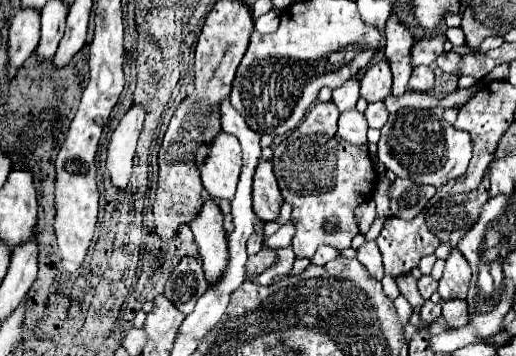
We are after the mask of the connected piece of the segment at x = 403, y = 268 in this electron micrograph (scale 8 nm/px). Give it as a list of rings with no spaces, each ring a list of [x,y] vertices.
[[[417,215],[411,221],[389,217],[381,235],[377,237],[383,255],[385,275],[399,277],[417,267],[419,259],[431,255],[441,241],[427,229],[425,217]]]

